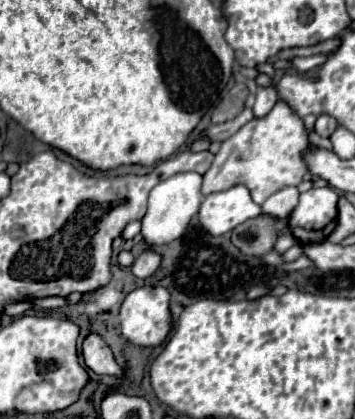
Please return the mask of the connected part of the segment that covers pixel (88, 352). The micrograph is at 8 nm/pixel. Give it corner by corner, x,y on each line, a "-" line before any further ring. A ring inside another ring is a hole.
90,333
82,341
82,357
84,365
96,375
114,375
114,377
122,375
122,369
114,361
110,347
104,343
104,339
98,333

